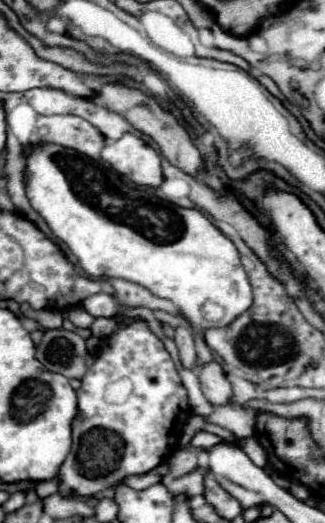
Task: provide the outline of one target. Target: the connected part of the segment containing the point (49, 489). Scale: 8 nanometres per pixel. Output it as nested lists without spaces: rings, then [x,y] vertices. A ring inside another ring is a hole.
[[[52,478],[52,480],[46,480],[46,482],[38,482],[36,484],[36,492],[40,498],[48,498],[52,494],[58,492],[58,478]]]

